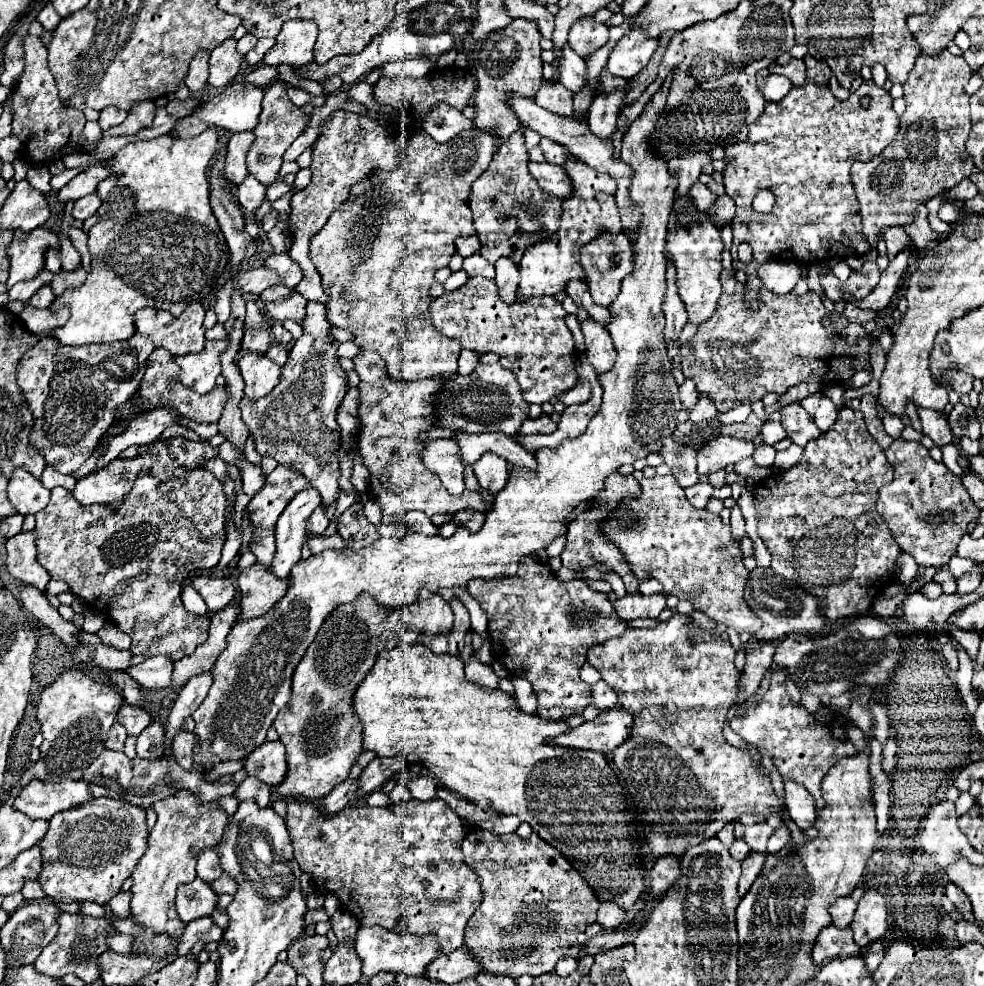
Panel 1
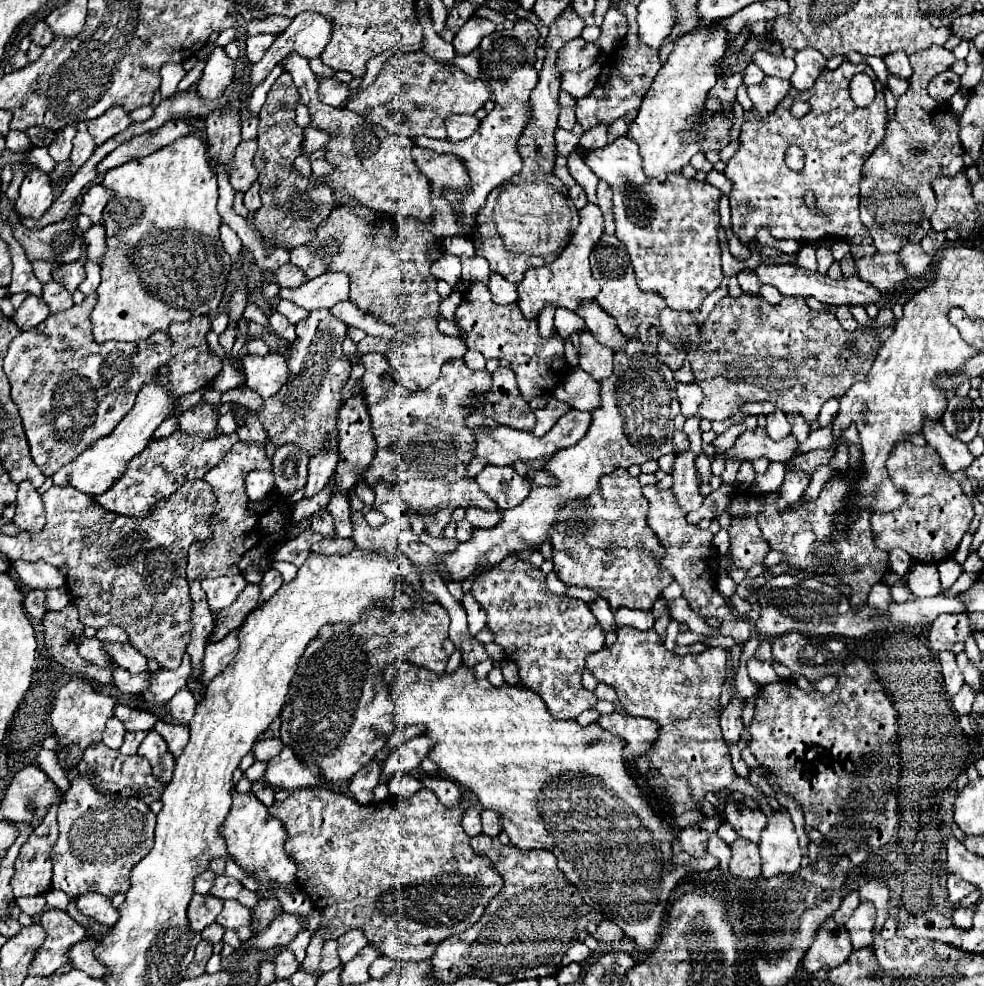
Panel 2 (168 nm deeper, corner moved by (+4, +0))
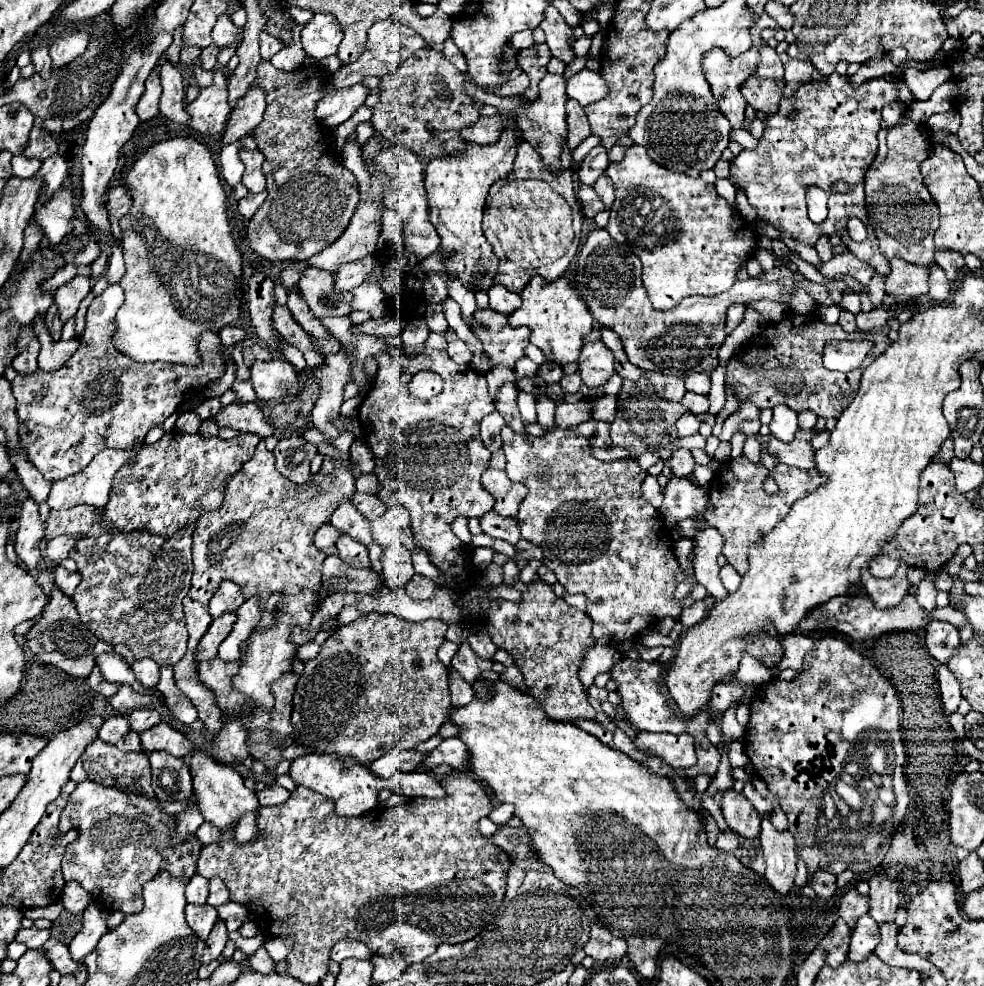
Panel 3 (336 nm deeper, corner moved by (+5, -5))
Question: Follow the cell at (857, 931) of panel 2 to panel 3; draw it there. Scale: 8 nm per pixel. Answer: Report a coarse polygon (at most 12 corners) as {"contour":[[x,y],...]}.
{"contour":[[862,915],[852,931],[850,961],[862,961],[880,943],[878,923]]}

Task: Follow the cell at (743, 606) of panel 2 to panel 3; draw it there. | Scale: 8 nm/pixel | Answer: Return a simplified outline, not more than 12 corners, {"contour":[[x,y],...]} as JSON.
{"contour":[[704,525],[694,537],[694,577],[716,601],[728,595],[716,557],[722,535]]}

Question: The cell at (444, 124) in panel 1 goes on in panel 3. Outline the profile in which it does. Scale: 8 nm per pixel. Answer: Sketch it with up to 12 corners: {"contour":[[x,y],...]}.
{"contour":[[480,117],[460,137],[476,143],[496,143],[504,119]]}

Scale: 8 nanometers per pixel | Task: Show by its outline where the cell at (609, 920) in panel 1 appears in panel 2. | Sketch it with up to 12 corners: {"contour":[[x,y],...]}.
{"contour":[[603,920],[593,934],[599,942],[621,940],[623,930],[611,922]]}

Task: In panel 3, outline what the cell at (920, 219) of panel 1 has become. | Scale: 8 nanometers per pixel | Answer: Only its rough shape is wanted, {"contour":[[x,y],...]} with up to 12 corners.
{"contour":[[936,249],[934,261],[950,281],[960,277],[966,265],[958,251]]}

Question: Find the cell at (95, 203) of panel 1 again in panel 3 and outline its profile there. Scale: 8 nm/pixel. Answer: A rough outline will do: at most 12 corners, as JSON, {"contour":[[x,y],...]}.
{"contour":[[124,187],[108,189],[104,207],[110,233],[122,239],[118,219],[130,211]]}

